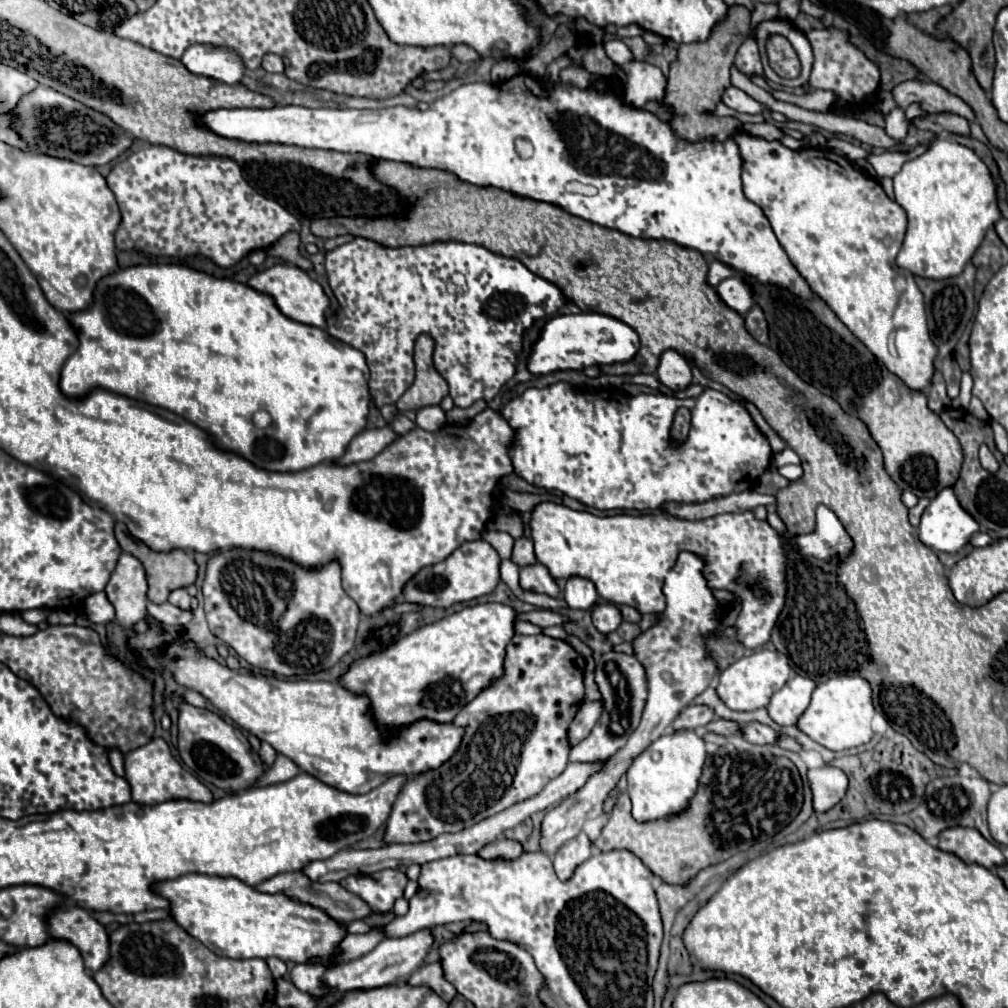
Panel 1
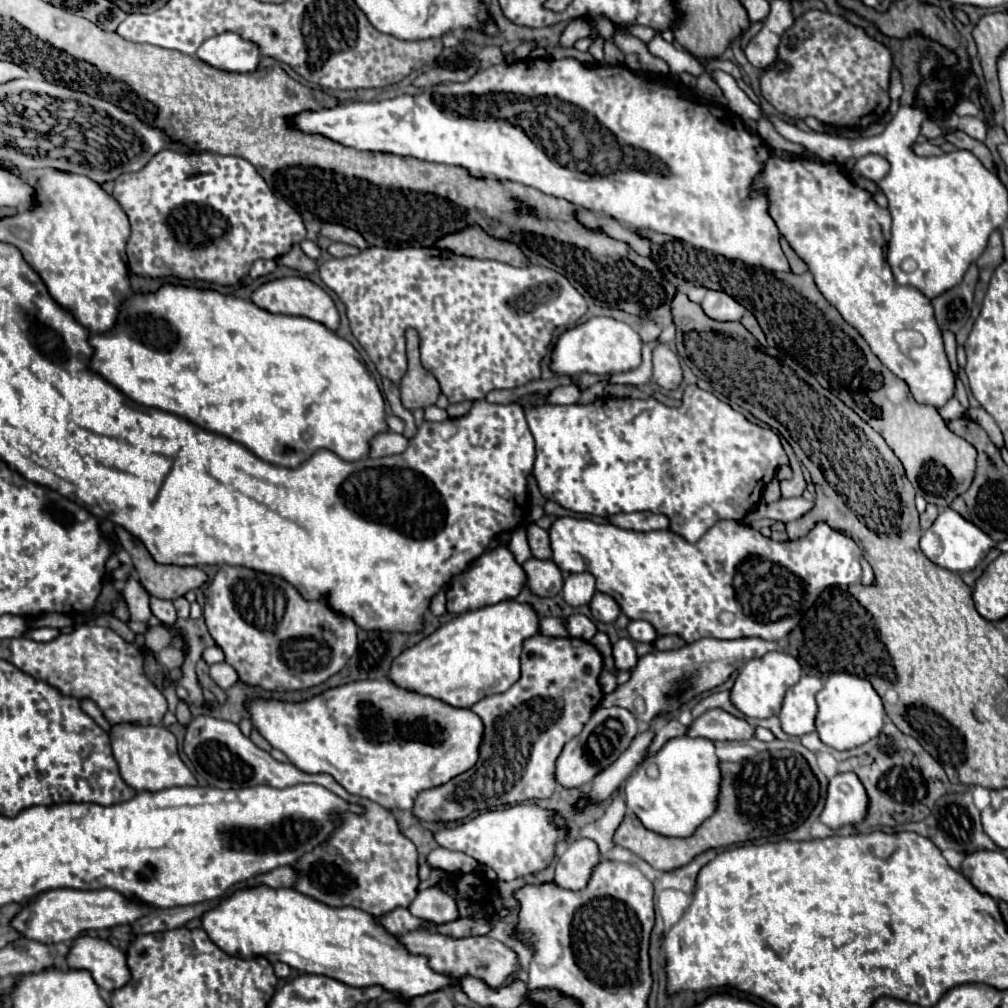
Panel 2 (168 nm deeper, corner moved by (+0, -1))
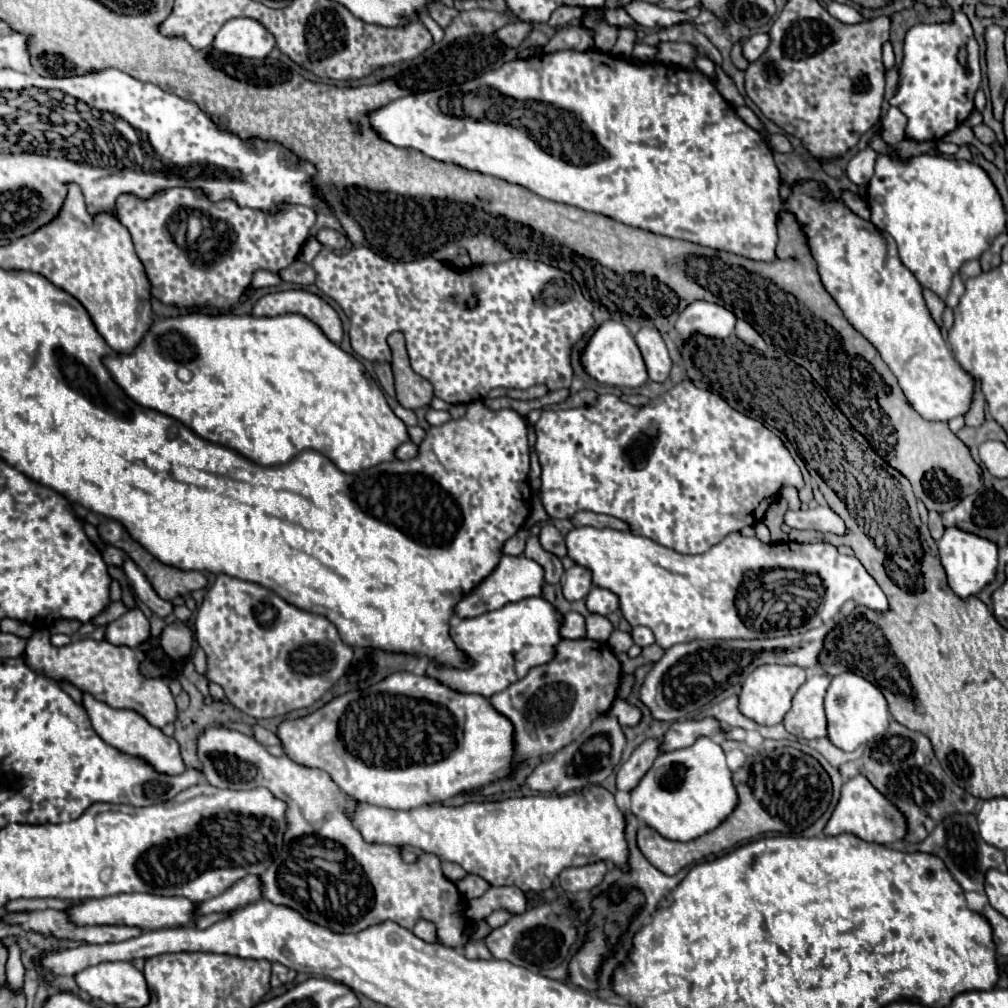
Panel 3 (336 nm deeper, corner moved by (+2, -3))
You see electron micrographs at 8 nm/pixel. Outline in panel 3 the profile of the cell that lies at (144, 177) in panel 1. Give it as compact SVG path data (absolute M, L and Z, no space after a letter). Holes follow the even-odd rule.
M168 189L168 193L156 193L148 201L120 197L116 215L132 235L158 301L178 309L210 307L222 311L240 301L258 269L278 273L294 263L316 221L316 213L302 205L288 205L284 213L268 217L254 209L240 209L232 201L212 203L192 189ZM190 219L198 219L198 233L188 233Z

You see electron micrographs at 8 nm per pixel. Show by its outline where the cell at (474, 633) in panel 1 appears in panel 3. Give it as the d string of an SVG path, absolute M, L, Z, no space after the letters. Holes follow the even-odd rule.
M530 597L516 603L508 603L502 609L488 611L474 619L460 619L452 625L450 635L456 641L458 649L464 651L474 665L470 669L446 669L436 663L428 663L428 675L440 679L450 689L460 693L478 693L492 697L498 691L504 691L508 685L520 681L532 667L544 665L554 659L556 645L560 643L562 613L556 611L542 597Z

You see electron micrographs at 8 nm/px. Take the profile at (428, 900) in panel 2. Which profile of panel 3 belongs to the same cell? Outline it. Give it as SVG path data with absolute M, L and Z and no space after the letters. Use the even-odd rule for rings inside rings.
M490 887L482 897L472 899L466 907L466 917L472 921L482 921L488 913L496 909L506 909L512 915L526 911L528 899L518 887Z

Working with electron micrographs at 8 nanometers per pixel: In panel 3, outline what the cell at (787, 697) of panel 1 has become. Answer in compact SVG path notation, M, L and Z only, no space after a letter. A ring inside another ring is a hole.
M812 675L796 693L792 709L784 717L784 727L798 739L826 737L824 695L830 685L828 675Z

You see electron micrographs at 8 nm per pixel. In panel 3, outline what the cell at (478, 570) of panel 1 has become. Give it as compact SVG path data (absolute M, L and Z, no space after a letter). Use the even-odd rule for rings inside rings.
M504 555L500 559L500 565L494 569L494 573L490 577L486 577L470 595L466 595L456 605L456 615L458 617L478 617L482 613L500 609L506 603L516 603L526 597L540 597L542 587L544 587L544 569L536 561L532 561L524 555L518 555L518 557Z

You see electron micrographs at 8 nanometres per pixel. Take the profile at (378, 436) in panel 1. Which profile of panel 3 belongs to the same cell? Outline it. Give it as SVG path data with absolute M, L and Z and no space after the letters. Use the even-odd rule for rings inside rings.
M408 441L408 443L400 445L400 447L398 447L398 451L396 451L396 457L398 457L398 459L402 459L402 461L412 459L412 457L416 457L416 455L418 455L418 445L416 445L416 443L412 443L412 441Z

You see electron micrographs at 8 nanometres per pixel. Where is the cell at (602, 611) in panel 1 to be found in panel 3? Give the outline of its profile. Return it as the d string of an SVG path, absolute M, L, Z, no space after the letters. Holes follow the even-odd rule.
M594 587L588 597L586 597L586 607L590 613L598 615L610 615L612 611L618 609L618 597L602 587Z

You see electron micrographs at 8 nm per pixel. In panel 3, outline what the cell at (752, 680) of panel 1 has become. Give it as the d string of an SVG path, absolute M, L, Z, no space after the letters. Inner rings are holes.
M760 665L760 669L754 669L740 691L740 711L754 719L758 725L778 725L782 723L784 715L792 707L792 699L798 691L798 687L806 681L806 671L794 665Z

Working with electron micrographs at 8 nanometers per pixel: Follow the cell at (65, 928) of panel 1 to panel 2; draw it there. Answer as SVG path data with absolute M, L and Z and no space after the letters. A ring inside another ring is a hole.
M84 935L82 939L74 939L66 955L66 965L90 971L96 985L106 991L114 991L130 979L126 955L100 937Z

